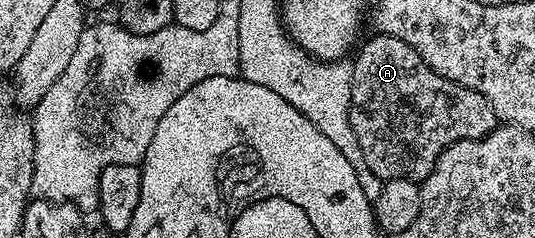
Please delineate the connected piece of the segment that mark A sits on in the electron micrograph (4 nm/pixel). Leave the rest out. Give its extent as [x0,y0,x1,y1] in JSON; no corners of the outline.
[350,34,500,182]

